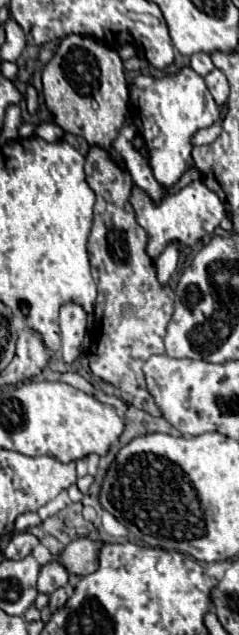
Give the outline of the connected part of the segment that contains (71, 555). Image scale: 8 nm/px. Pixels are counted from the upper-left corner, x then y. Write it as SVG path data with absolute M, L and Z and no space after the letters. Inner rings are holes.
M87 537L75 539L63 549L59 561L69 573L89 575L99 567L99 547L103 547L103 541L91 541Z

